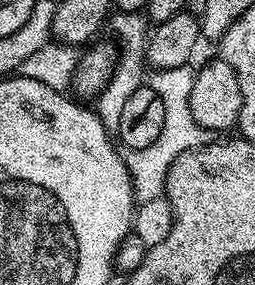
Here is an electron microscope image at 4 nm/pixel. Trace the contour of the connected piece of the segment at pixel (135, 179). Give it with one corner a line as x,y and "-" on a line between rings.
184,65
180,68
159,70
153,75
154,91
160,96
160,100
164,100
164,129
160,131
160,136
156,136
154,143
148,144
148,148
125,151
126,167
134,185
135,203
141,204
163,197
166,192
168,168
172,168
176,156
195,150
197,146
205,146
208,141
207,130
192,116
190,97
195,71
190,69
189,65

